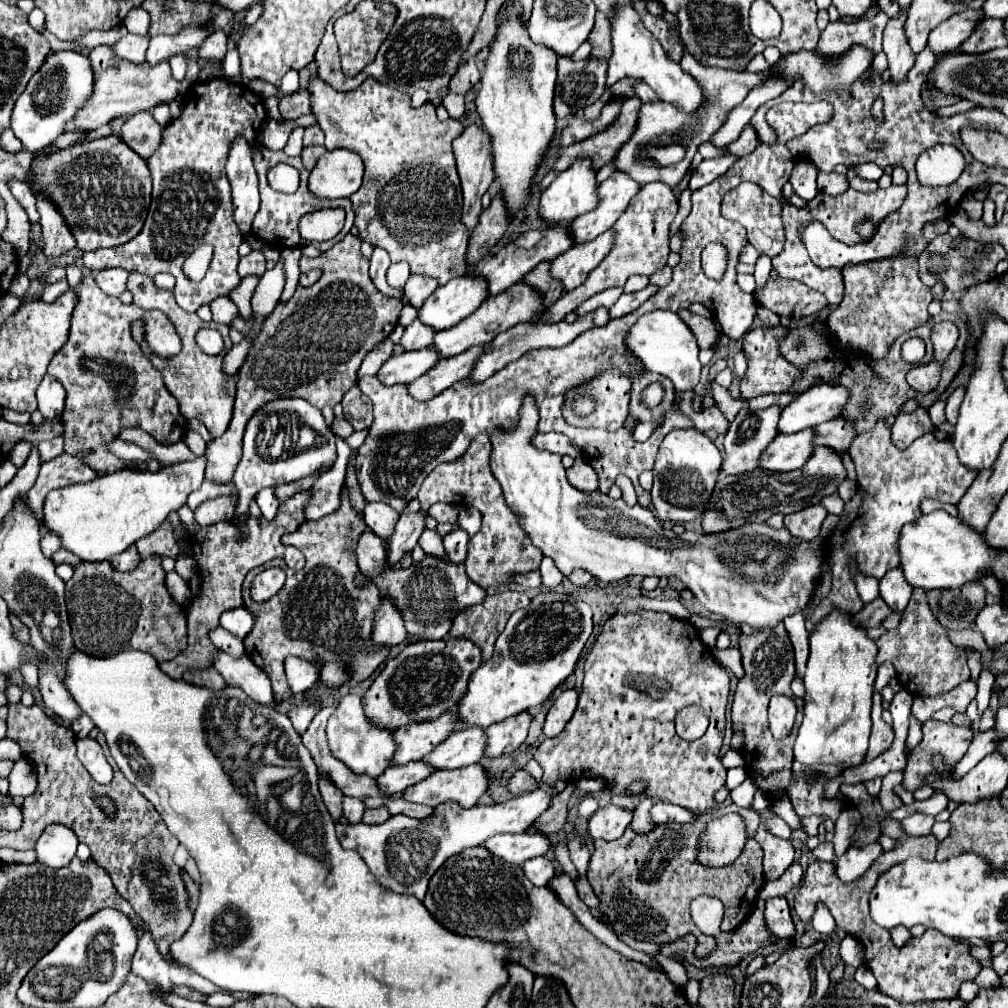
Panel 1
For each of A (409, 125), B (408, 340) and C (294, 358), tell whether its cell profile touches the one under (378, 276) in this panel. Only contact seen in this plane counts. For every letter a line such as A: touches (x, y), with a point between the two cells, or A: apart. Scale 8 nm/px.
A: touches (385, 250)
B: apart
C: touches (375, 285)

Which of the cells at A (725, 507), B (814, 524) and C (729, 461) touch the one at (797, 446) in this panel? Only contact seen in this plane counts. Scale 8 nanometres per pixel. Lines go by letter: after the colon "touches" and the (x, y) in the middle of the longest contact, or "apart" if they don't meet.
A: touches (791, 469)
B: apart
C: touches (765, 449)

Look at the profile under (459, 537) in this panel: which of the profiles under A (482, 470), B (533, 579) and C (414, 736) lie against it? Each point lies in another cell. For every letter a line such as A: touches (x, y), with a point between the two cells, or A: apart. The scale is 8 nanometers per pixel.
A: touches (467, 549)
B: apart
C: apart

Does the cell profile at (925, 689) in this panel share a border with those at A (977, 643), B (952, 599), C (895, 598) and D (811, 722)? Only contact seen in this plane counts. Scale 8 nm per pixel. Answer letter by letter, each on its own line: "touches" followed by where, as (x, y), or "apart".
A: touches (953, 643)
B: touches (933, 612)
C: touches (908, 602)
D: touches (876, 654)

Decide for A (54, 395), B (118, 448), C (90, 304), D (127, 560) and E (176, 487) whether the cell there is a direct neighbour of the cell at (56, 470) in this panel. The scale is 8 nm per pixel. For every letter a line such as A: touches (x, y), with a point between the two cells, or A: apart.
A: apart
B: apart
C: touches (85, 459)
D: apart
E: touches (60, 488)

